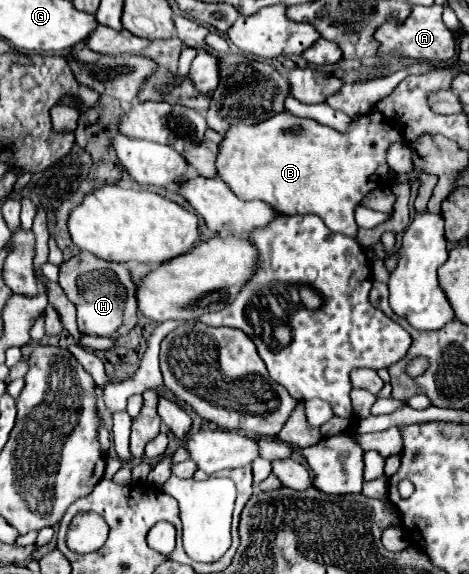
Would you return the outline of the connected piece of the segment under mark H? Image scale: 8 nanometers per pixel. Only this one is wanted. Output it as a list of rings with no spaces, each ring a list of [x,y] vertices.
[[[80,251],[78,255],[74,255],[72,259],[60,265],[58,285],[64,289],[68,299],[76,305],[80,333],[118,339],[126,335],[138,321],[136,297],[134,297],[136,285],[122,263],[110,263],[98,259],[88,251]]]

